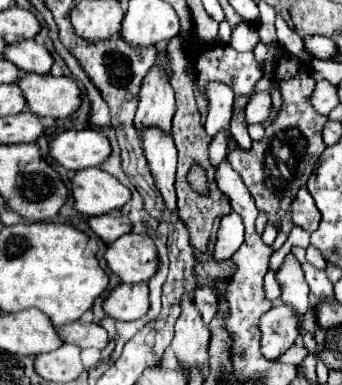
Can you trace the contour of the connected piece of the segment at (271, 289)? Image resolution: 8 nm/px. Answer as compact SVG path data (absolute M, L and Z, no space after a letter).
M266 273L264 277L264 295L266 299L274 301L281 295L280 285L276 279L276 273Z

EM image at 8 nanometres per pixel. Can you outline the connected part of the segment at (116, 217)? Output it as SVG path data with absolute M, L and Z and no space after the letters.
M112 211L106 215L96 215L96 217L88 217L88 225L90 229L106 243L114 243L114 239L118 239L124 233L130 233L132 227L128 223L120 223L120 213Z

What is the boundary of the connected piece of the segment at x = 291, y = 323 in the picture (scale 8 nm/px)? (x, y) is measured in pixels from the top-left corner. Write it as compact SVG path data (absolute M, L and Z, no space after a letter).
M282 303L274 305L260 317L258 329L260 329L262 353L266 355L266 359L278 359L284 351L288 351L294 345L298 337L296 321L298 319L290 315L290 307Z

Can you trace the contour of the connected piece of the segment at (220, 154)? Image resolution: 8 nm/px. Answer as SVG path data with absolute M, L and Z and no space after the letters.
M220 133L220 137L214 137L208 147L208 161L216 167L226 157L226 135Z

